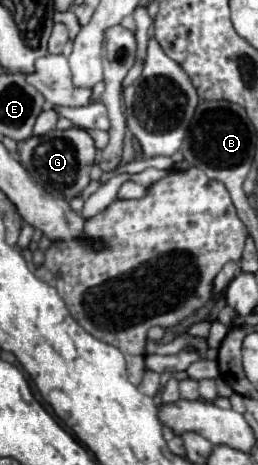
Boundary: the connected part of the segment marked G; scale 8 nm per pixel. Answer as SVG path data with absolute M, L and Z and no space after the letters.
M79 128L71 130L51 130L45 136L33 136L21 142L19 148L19 160L31 174L31 178L43 186L49 194L55 198L71 200L83 192L83 188L89 184L89 170L95 162L97 150L93 144L93 138Z

